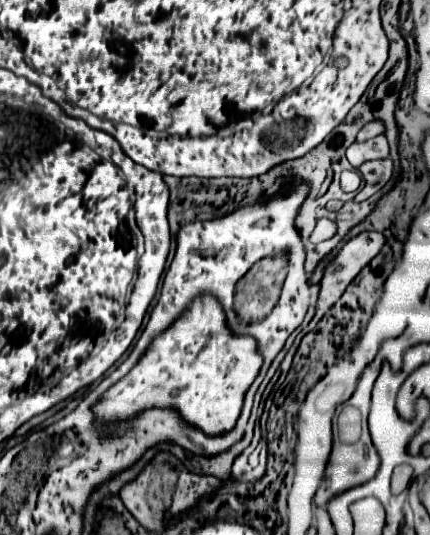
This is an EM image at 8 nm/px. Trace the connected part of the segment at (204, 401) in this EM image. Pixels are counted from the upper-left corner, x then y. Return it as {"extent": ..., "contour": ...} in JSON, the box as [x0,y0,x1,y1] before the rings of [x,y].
{"extent":[93,298,261,434],"contour":[[[197,298],[191,308],[173,324],[169,326],[161,336],[151,342],[149,350],[143,354],[143,358],[137,362],[137,366],[127,374],[123,380],[119,380],[111,390],[107,390],[101,398],[101,402],[93,408],[95,414],[105,420],[125,420],[137,414],[139,410],[153,408],[153,406],[173,406],[177,408],[183,418],[197,428],[201,428],[205,434],[223,434],[231,430],[237,422],[237,416],[243,406],[243,394],[249,388],[249,384],[255,380],[259,368],[261,368],[261,356],[257,354],[255,340],[249,336],[233,336],[229,328],[225,326],[225,314],[223,308],[213,298]]]}

